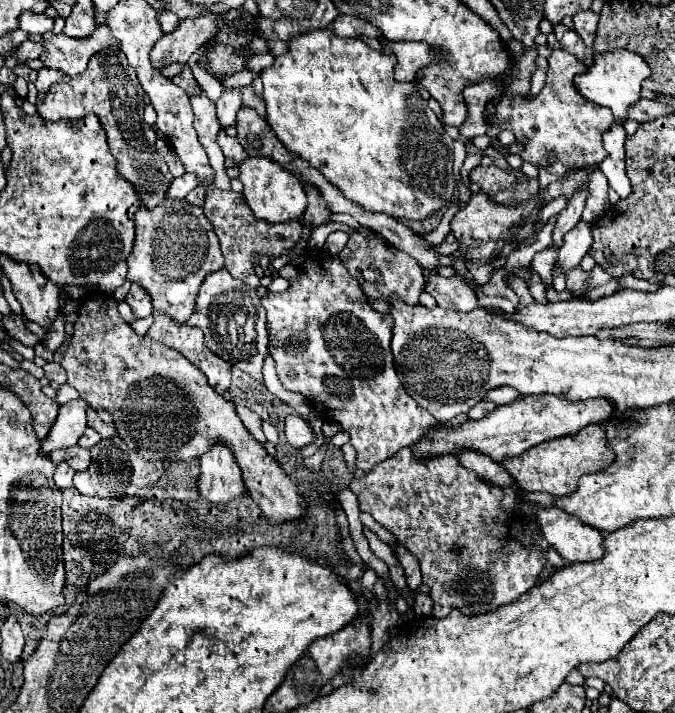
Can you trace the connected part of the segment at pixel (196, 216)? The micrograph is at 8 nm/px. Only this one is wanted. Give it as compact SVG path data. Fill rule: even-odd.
M163 200L155 208L141 206L135 212L135 244L131 254L127 256L127 280L137 282L143 286L149 296L153 298L153 310L161 310L169 314L175 322L185 322L195 312L195 300L199 294L199 288L209 272L223 268L223 256L219 250L219 240L209 224L209 220L203 216L203 210L199 206L189 204L187 200Z

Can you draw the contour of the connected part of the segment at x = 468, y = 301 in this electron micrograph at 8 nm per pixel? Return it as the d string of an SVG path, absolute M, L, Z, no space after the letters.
M431 272L425 282L425 290L437 300L443 310L469 312L477 308L477 296L473 288L469 288L459 276L445 278L439 272Z

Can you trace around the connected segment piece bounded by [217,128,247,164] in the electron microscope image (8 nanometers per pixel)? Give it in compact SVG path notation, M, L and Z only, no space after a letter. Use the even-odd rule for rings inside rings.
M221 128L221 132L219 132L219 136L217 136L217 142L219 142L223 154L225 154L227 158L233 158L235 164L239 164L239 162L247 156L245 150L243 150L243 146L239 144L237 136L229 136L223 128Z

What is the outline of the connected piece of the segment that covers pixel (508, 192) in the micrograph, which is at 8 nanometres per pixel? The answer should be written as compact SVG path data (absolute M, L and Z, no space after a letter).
M477 166L471 170L469 180L481 188L493 202L505 204L505 206L517 206L523 204L523 200L535 198L539 194L537 178L529 180L517 180L509 172L497 168L497 166Z

